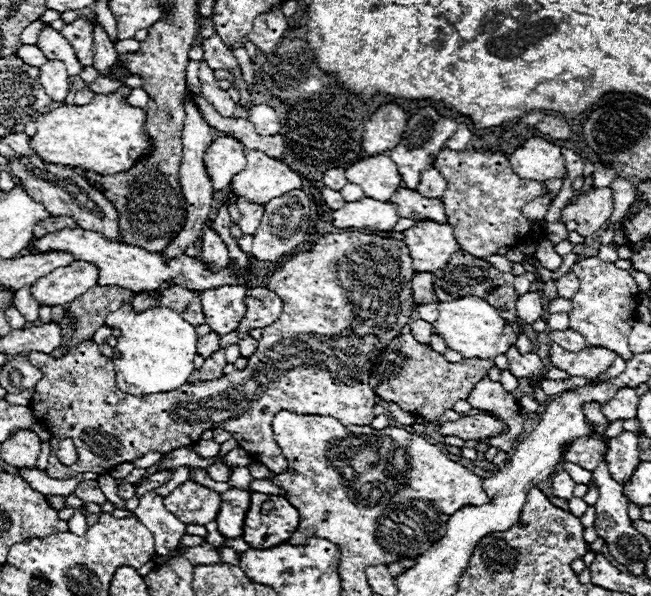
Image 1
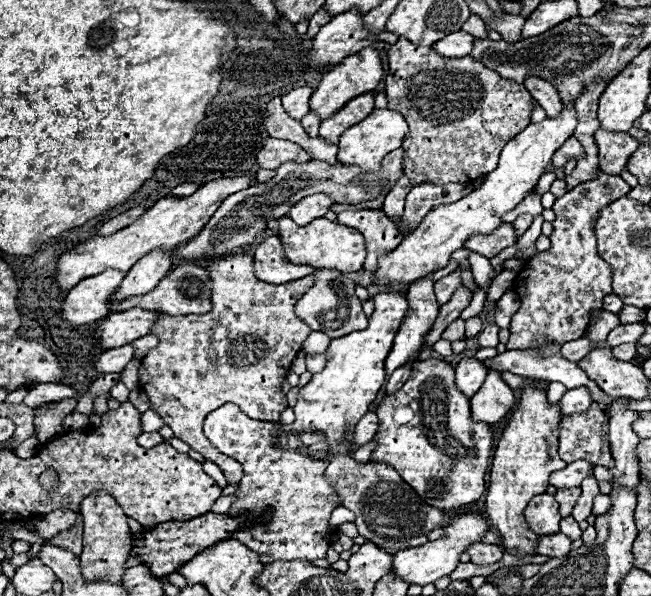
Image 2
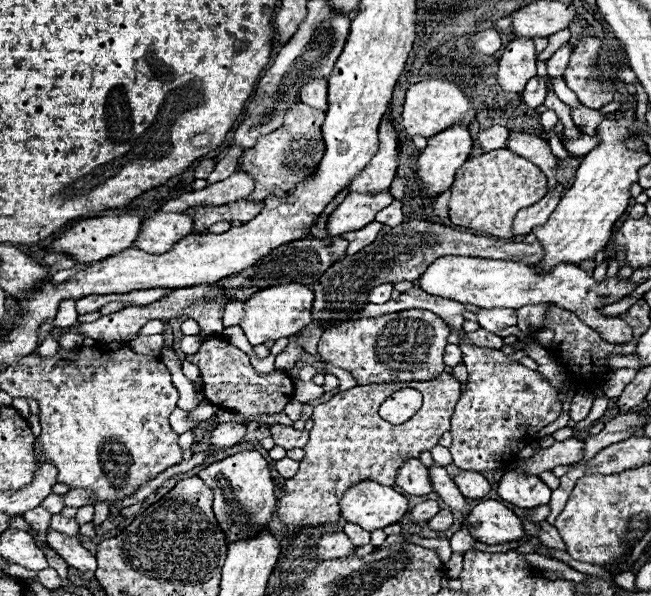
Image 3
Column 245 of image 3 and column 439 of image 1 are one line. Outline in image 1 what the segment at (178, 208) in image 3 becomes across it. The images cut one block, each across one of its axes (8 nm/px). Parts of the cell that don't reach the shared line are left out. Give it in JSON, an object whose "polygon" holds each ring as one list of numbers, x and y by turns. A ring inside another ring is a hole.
{"polygon":[[434,168,424,172,422,178,420,178,420,184,418,184,418,192,426,198,440,198,446,190,446,180,442,178,440,172,436,172]]}

